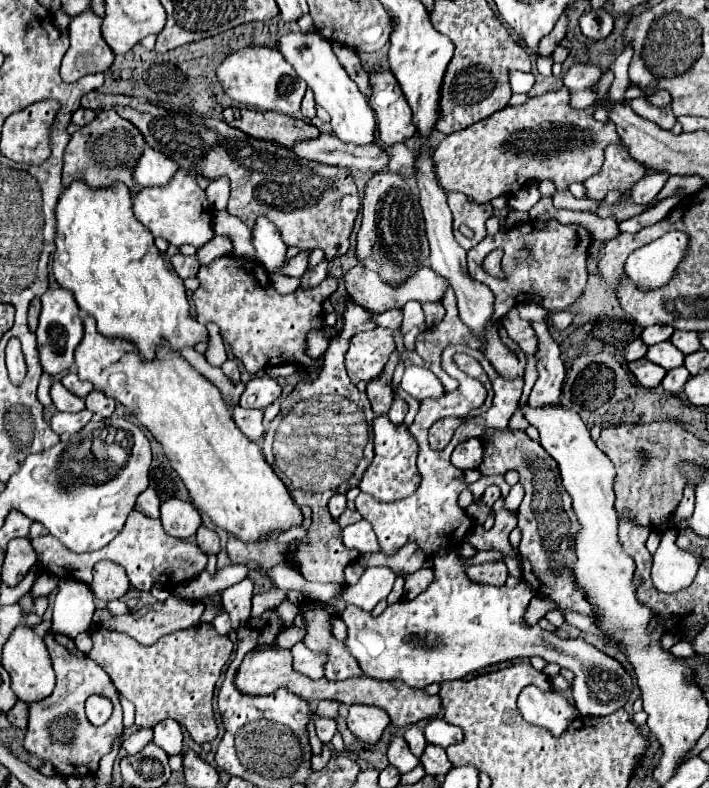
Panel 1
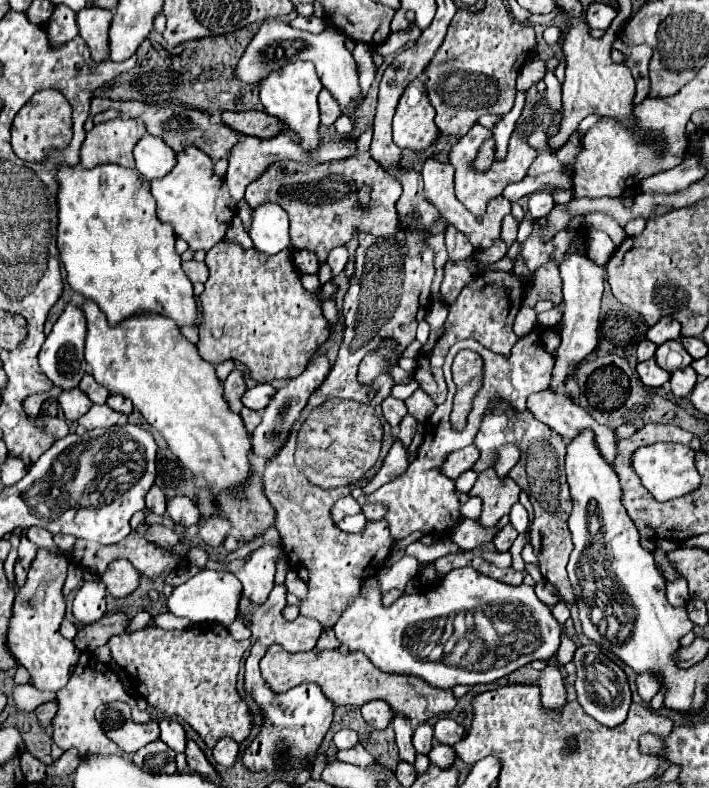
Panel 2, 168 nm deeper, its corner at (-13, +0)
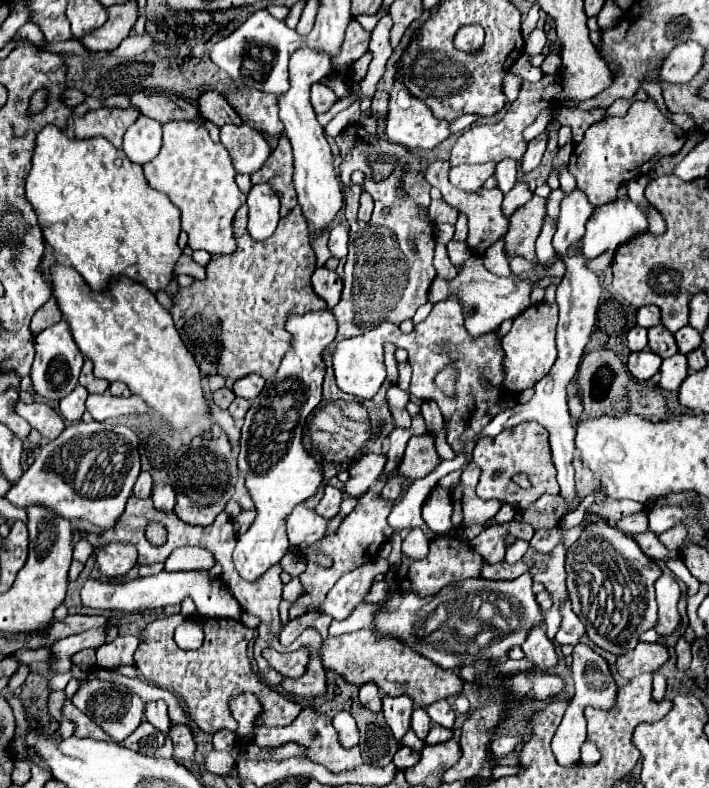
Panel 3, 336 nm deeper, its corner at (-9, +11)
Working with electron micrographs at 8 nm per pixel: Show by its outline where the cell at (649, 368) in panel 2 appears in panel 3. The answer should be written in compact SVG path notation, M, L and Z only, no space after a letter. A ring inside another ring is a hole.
M648 347L638 351L638 353L630 353L630 359L628 359L628 371L632 373L634 379L638 381L648 381L650 377L654 377L660 369L660 363L662 359L650 351Z

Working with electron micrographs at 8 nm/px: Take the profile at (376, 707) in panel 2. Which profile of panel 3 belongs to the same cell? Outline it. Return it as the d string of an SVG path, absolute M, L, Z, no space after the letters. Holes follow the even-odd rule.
M374 683L360 685L360 703L370 711L380 711L382 697L380 697L380 691L378 691L378 687Z

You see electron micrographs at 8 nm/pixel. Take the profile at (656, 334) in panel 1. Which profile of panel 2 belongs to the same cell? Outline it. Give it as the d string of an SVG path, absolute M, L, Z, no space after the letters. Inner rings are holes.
M664 316L662 320L658 320L658 322L646 332L646 338L660 346L660 344L664 344L664 342L668 342L668 340L678 340L678 338L682 336L680 330L682 330L682 326L680 326L676 320L672 320L670 316Z

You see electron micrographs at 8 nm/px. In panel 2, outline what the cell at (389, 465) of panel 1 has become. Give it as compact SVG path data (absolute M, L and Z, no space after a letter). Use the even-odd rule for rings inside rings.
M394 440L388 456L384 458L384 464L382 468L378 470L378 474L362 488L364 494L372 494L374 490L378 490L380 486L396 480L398 476L402 476L406 470L408 470L410 462L408 462L408 448L400 442L400 440Z

